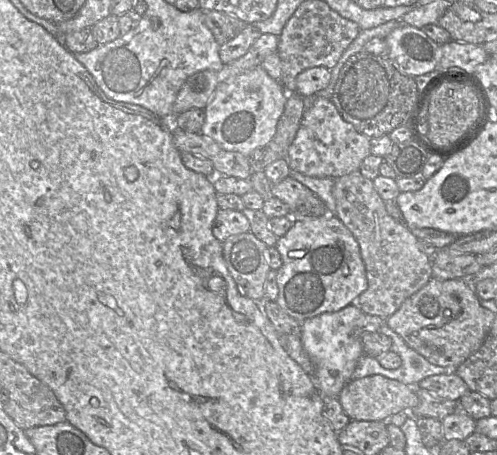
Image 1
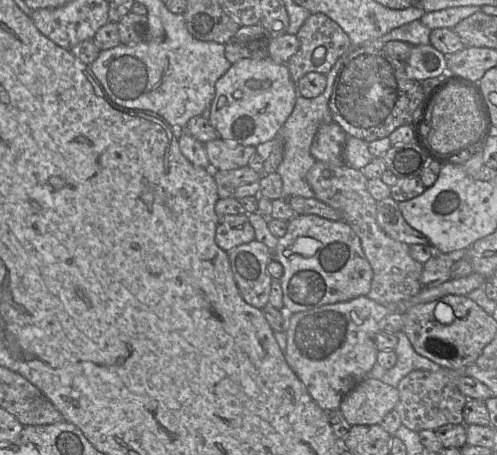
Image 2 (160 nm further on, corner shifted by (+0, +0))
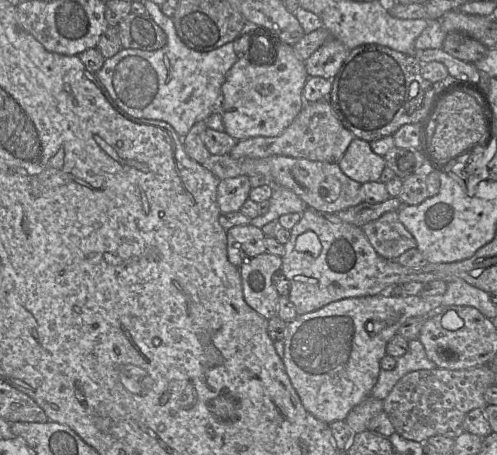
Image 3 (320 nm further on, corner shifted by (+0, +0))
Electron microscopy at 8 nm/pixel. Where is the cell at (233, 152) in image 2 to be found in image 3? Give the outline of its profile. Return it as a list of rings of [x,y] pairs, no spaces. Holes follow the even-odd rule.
[[[328,99],[306,102],[294,118],[278,136],[257,136],[237,141],[230,150],[231,157],[264,158],[271,155],[281,155],[295,158],[305,158],[312,161],[338,163],[350,145],[355,135],[348,130],[337,117]]]

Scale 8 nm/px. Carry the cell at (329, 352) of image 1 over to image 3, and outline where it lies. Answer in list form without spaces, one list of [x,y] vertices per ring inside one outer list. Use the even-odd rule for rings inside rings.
[[[380,293],[373,296],[362,296],[362,297],[352,297],[352,298],[344,298],[341,300],[337,300],[335,302],[329,303],[326,306],[312,311],[310,313],[304,315],[298,315],[295,319],[287,323],[286,326],[286,335],[284,338],[284,355],[283,355],[283,363],[286,369],[286,372],[290,378],[290,381],[296,390],[304,408],[312,414],[317,419],[330,424],[333,421],[337,420],[345,420],[348,413],[359,403],[361,403],[366,397],[368,397],[374,385],[376,384],[379,376],[380,362],[381,359],[387,354],[386,353],[386,345],[388,342],[397,334],[399,328],[406,322],[407,319],[412,317],[419,316],[429,316],[432,311],[436,311],[439,307],[448,307],[442,306],[442,298],[443,295],[435,295],[429,297],[422,297],[420,295],[412,295],[412,296],[402,296],[399,294],[392,293]],[[369,321],[385,321],[386,327],[382,329],[380,332],[376,334],[370,334],[366,330],[366,323]]]

